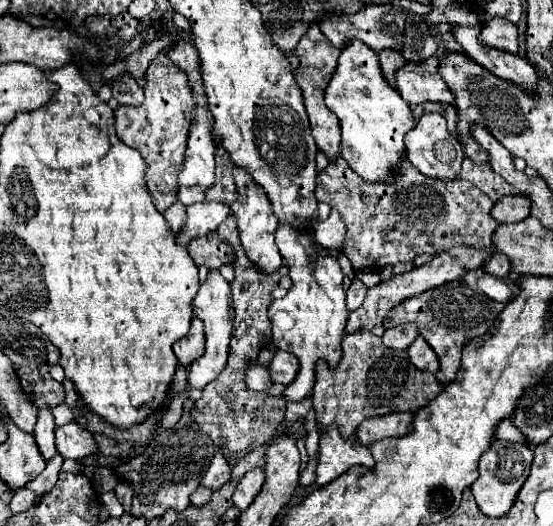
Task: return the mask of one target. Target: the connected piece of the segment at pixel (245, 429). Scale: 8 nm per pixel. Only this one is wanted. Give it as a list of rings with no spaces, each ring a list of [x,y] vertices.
[[[229,215],[217,229],[217,233],[227,239],[235,251],[235,281],[231,283],[233,291],[233,309],[235,309],[235,319],[233,319],[233,335],[231,335],[231,349],[229,349],[229,361],[227,367],[221,371],[217,379],[213,379],[205,389],[203,397],[195,401],[195,407],[191,409],[191,417],[195,417],[195,423],[211,437],[211,441],[229,451],[253,451],[261,447],[265,441],[273,439],[275,433],[283,427],[285,421],[285,399],[283,395],[279,397],[269,397],[261,391],[249,391],[245,387],[243,375],[247,371],[247,361],[257,359],[257,351],[271,343],[271,323],[267,317],[267,307],[271,305],[273,297],[271,291],[279,283],[279,279],[287,273],[287,267],[281,267],[279,271],[267,275],[259,271],[245,255],[241,243],[239,243],[239,233],[235,227],[235,217]]]

